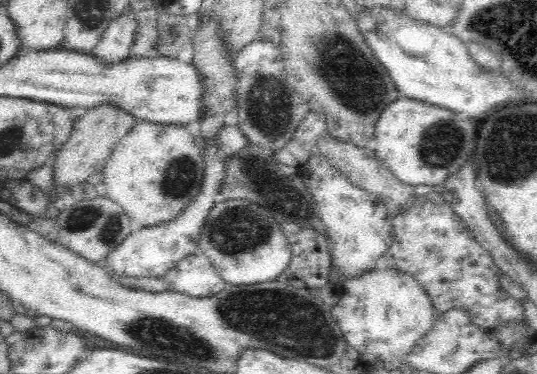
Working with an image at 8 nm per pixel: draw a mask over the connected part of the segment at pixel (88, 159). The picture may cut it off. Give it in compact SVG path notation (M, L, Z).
M98 105L87 111L73 123L73 130L66 143L60 147L54 163L53 183L58 186L72 187L86 182L88 177L102 173L116 144L138 122L126 110L109 105Z

